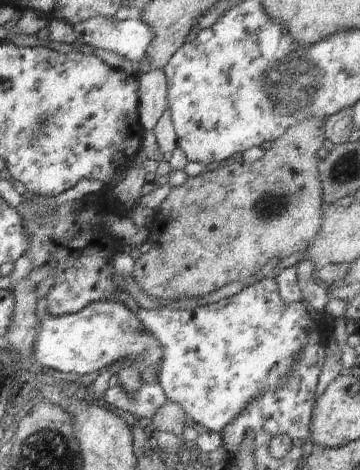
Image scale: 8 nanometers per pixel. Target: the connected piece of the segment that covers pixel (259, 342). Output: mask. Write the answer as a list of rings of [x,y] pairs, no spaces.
[[[268,276],[237,295],[193,310],[144,309],[136,306],[133,311],[163,348],[158,380],[165,395],[180,405],[195,423],[212,432],[221,432],[260,391],[276,390],[283,383],[287,374],[291,373],[293,358],[310,338],[314,318],[321,315],[306,310],[301,302],[286,306],[280,299],[276,279]]]

